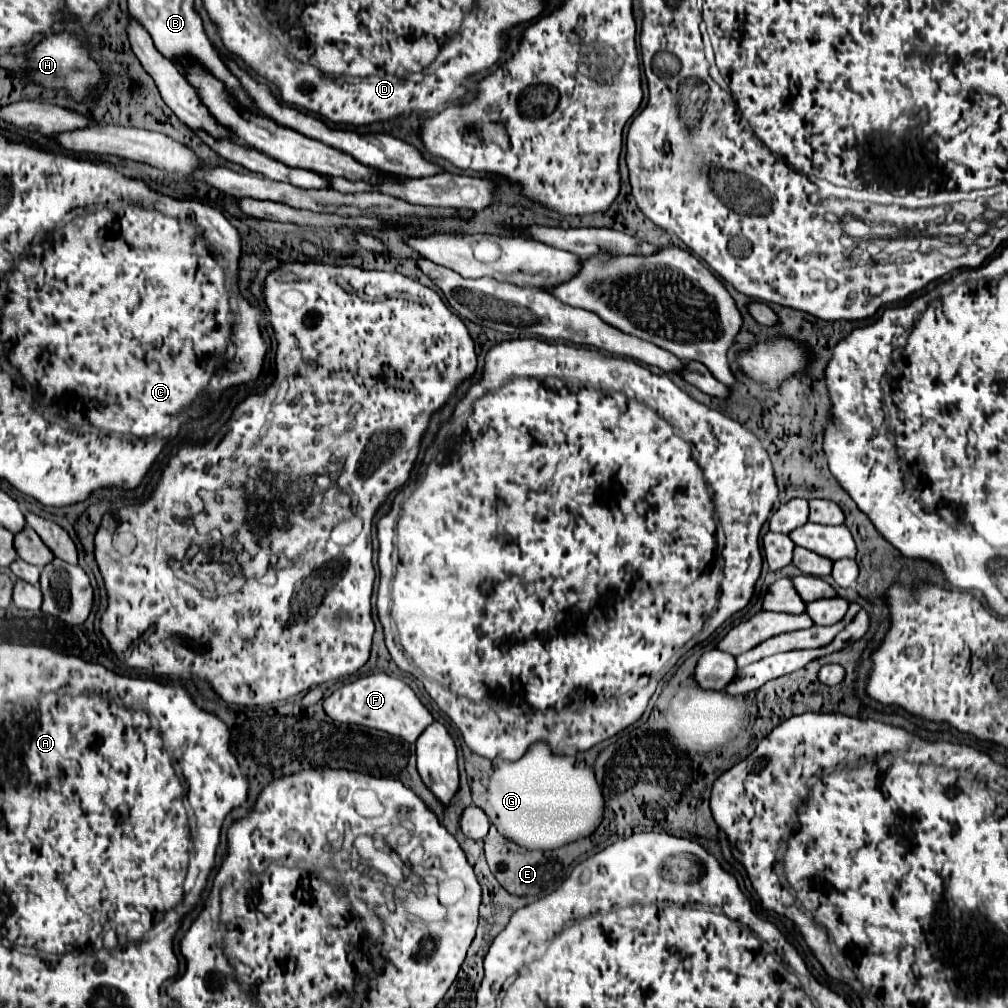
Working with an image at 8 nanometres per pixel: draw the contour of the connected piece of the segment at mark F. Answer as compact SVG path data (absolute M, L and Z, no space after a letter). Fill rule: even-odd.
M378 672L372 676L358 678L350 684L344 684L324 700L324 710L330 718L344 724L360 724L368 728L384 730L392 736L404 738L406 742L416 742L418 734L434 720L432 714L422 706L414 690L402 678Z

